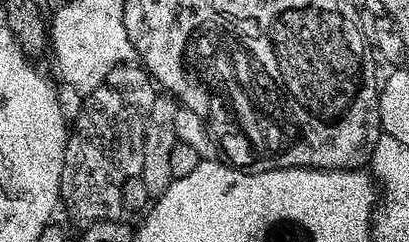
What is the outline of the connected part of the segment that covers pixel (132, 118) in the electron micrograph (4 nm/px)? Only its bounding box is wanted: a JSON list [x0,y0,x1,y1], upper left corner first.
[63,64,156,224]

